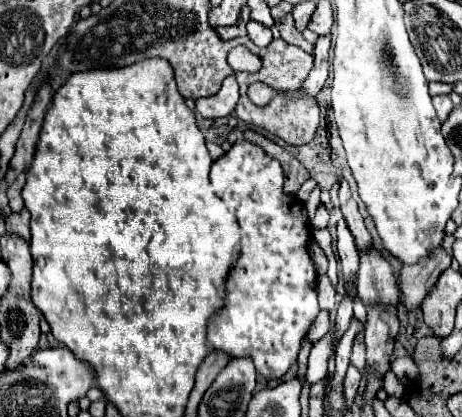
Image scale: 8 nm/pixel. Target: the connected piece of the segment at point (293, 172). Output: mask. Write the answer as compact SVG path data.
M245 130L243 136L245 136L245 140L261 146L269 156L273 156L275 160L281 162L281 166L285 170L285 190L287 190L287 194L295 194L301 188L301 184L305 180L309 180L309 172L305 170L305 166L293 154L283 150L279 144L271 142L269 138L265 138L265 136L261 136L253 130Z

